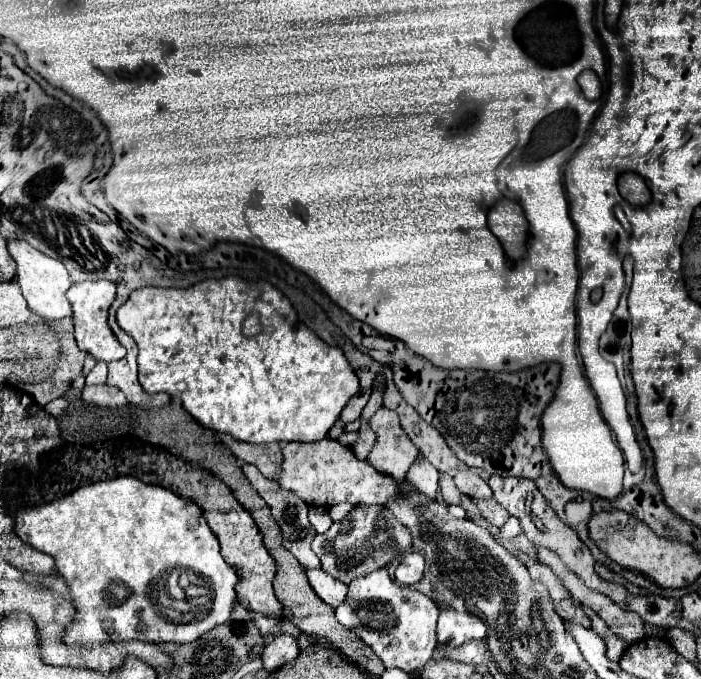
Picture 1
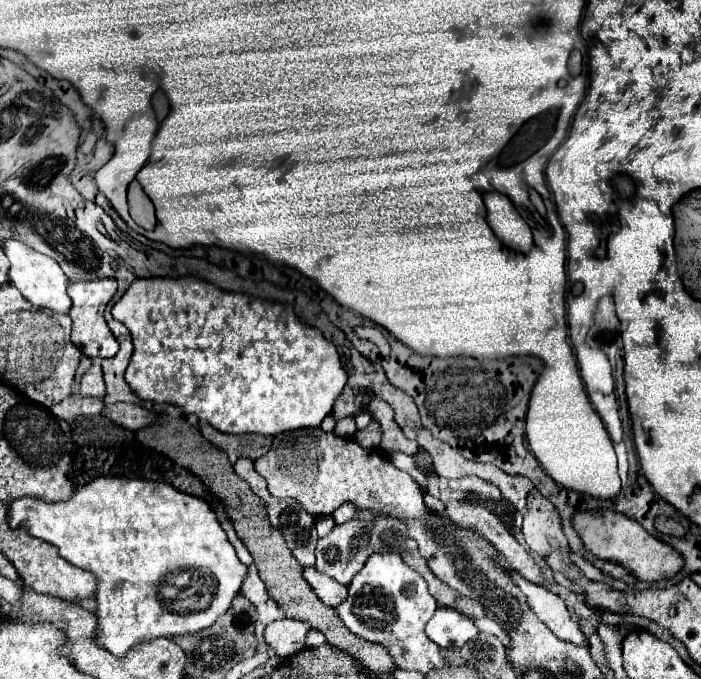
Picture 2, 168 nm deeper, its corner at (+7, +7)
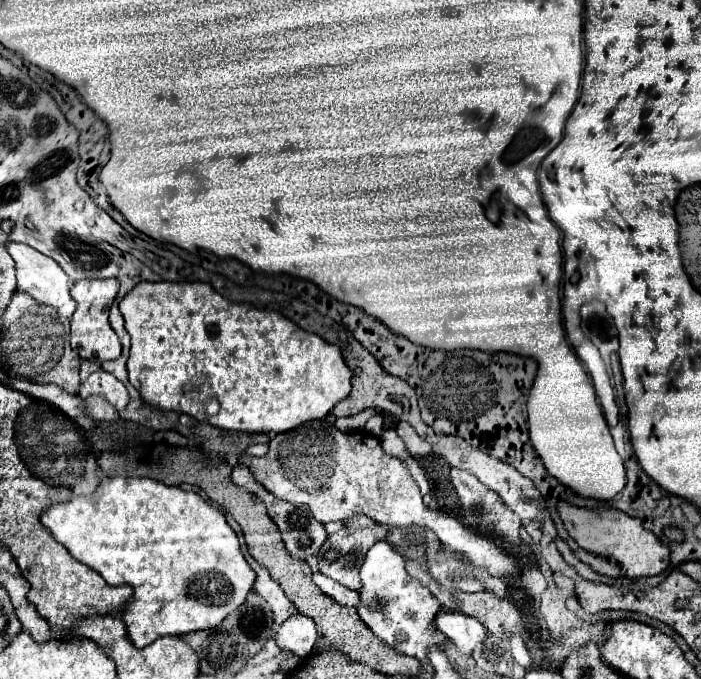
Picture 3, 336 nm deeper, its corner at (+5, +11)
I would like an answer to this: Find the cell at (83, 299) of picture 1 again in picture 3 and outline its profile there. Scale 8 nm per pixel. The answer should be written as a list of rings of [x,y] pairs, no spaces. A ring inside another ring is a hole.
[[[80,279],[72,287],[72,299],[78,303],[78,309],[72,315],[72,331],[70,341],[82,359],[104,363],[120,357],[120,341],[108,323],[108,309],[118,293],[116,279]]]

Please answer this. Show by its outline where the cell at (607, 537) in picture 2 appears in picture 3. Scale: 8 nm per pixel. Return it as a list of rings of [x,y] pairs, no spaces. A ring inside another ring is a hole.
[[[560,503],[558,513],[568,529],[570,537],[586,551],[616,559],[622,571],[628,577],[660,575],[670,565],[670,549],[648,529],[642,527],[642,521],[626,515],[618,509],[584,509],[570,503]]]

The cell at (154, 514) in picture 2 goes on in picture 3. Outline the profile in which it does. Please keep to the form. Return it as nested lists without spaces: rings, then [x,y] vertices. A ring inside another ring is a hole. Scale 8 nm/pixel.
[[[108,477],[92,495],[52,503],[40,515],[40,521],[76,561],[98,571],[108,585],[132,587],[132,597],[122,605],[122,621],[130,643],[138,649],[162,635],[182,635],[220,625],[228,613],[246,601],[256,579],[222,511],[194,491],[168,487],[150,477]],[[196,585],[200,585],[200,591],[192,591]]]

